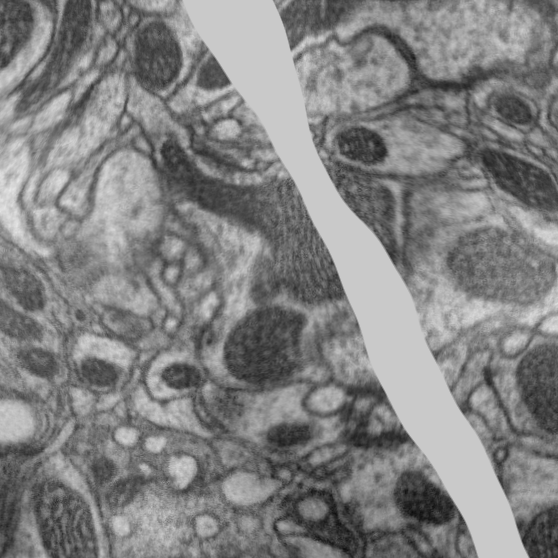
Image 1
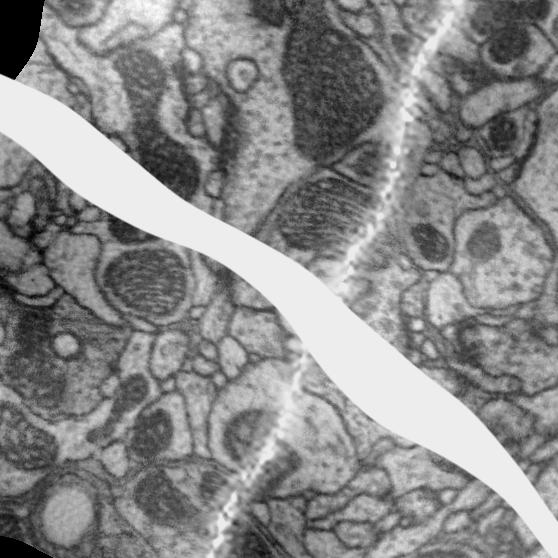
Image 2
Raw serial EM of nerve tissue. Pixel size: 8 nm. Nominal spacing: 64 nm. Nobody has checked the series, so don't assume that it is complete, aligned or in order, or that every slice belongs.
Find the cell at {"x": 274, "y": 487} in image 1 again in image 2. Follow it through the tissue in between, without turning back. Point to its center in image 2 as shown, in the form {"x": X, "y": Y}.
{"x": 71, "y": 260}

